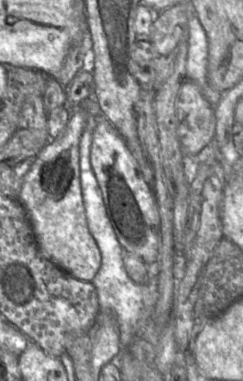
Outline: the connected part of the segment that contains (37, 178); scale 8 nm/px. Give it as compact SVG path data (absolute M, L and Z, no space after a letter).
M72 110L63 133L34 158L17 199L28 214L40 253L78 280L91 282L100 268L101 253L88 229L80 184L79 143L85 123L85 110Z

